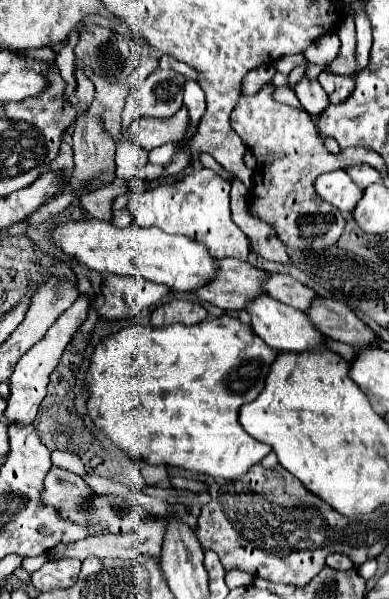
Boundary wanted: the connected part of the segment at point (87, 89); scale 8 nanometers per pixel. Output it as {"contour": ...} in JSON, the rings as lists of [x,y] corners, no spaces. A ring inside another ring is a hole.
{"contour":[[[82,66],[76,68],[76,80],[78,80],[78,88],[76,88],[78,112],[84,112],[90,108],[90,104],[94,100],[94,84],[86,78],[86,74],[82,72]]]}

